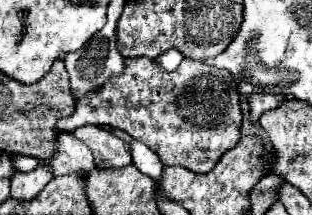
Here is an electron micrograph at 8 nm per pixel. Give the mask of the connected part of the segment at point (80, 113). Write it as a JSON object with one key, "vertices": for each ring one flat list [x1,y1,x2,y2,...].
{"vertices":[[137,57,125,59,125,73,109,79,99,91,87,93,77,101,77,109,71,117,57,121,59,131,73,131,83,125,107,125,125,131,137,141,143,141,149,149,153,149,163,165,181,165,193,173,209,173,217,161,233,149,239,141,241,129,241,107,237,87,225,69,205,67,201,61,183,59,183,63,175,71,159,69,151,59]]}

